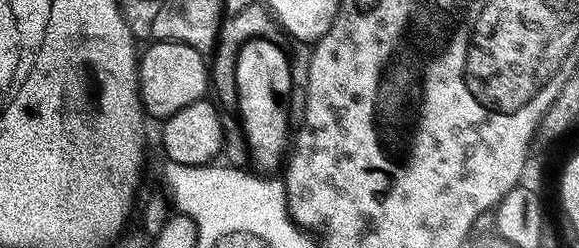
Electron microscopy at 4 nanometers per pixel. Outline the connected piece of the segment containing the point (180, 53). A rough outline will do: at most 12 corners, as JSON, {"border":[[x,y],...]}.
{"border":[[152,41],[139,98],[158,120],[206,99],[204,51]]}

